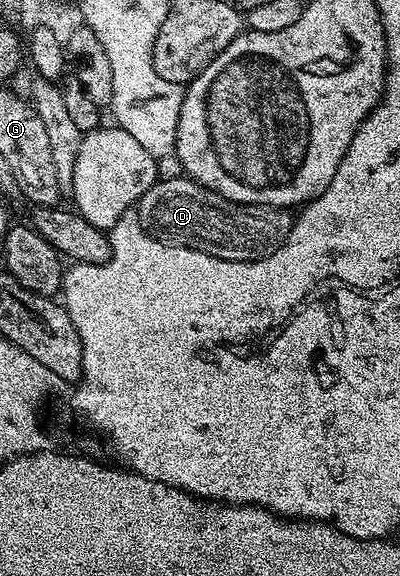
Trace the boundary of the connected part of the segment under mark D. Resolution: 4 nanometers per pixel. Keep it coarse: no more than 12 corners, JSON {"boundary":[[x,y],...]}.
{"boundary":[[183,174],[157,179],[140,225],[163,244],[261,260],[293,213],[239,204]]}

